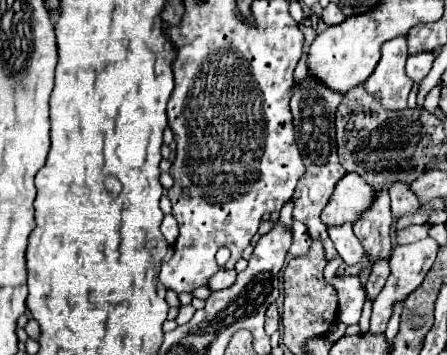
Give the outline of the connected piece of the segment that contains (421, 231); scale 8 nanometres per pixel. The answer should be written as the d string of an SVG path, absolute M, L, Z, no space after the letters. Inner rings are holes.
M410 225L410 227L398 229L396 231L396 245L416 243L416 241L428 237L428 229L430 229L430 225Z

